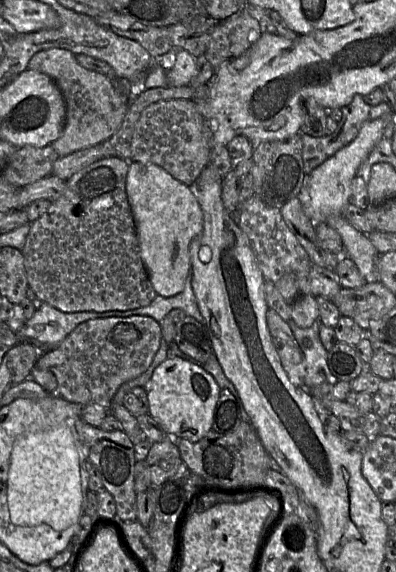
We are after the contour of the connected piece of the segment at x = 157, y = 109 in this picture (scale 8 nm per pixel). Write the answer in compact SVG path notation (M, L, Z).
M196 99L160 100L145 107L135 124L131 142L131 160L152 163L175 179L191 186L209 163L210 128Z

